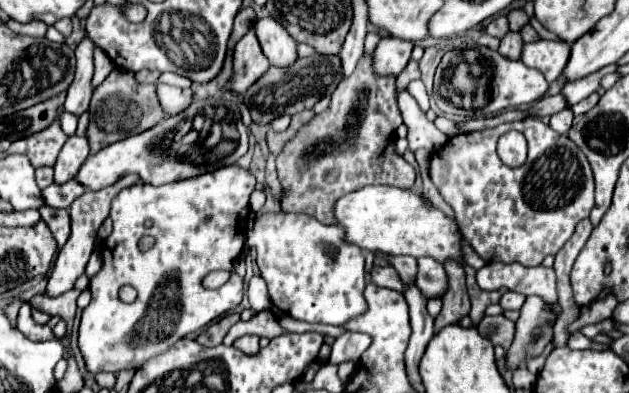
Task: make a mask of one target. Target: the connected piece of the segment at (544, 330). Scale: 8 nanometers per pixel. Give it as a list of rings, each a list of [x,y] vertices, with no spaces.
[[[527,296],[521,316],[517,320],[517,332],[511,348],[507,350],[509,368],[525,364],[525,356],[537,356],[553,340],[553,326],[549,322],[557,320],[553,312],[547,310],[543,300],[537,296]]]

